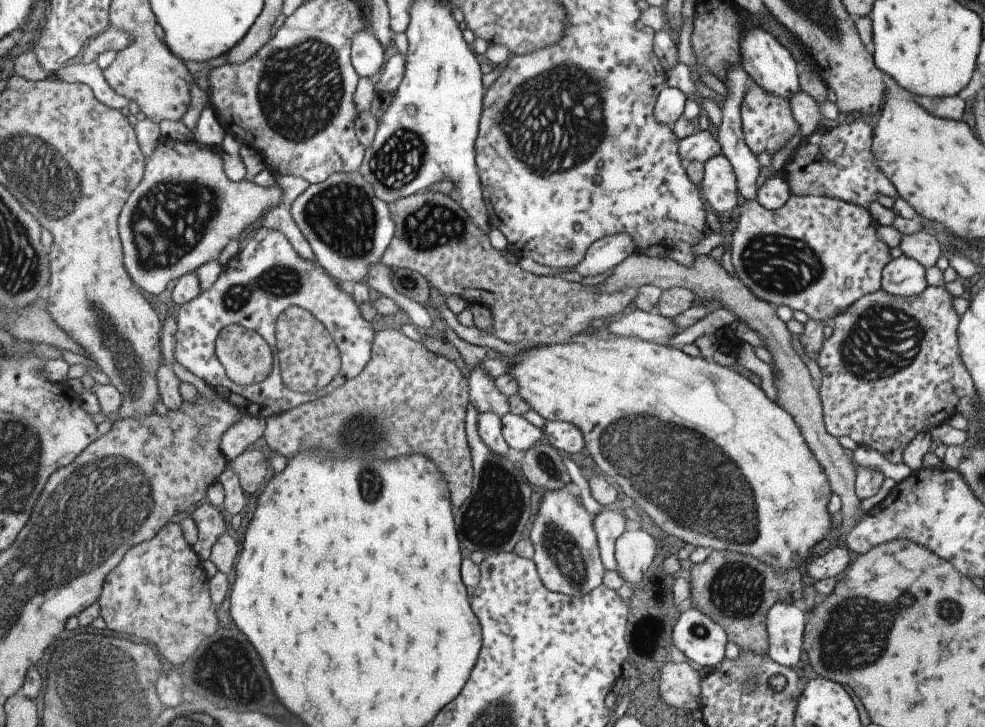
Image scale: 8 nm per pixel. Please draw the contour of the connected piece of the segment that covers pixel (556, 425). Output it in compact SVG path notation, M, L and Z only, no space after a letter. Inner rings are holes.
M546 421L543 428L546 442L553 448L563 450L567 454L580 453L584 449L584 441L581 432L571 424L562 421Z

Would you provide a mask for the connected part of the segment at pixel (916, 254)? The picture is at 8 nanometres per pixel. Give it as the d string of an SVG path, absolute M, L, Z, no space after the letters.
M925 231L902 234L898 247L903 255L918 262L924 269L933 266L939 255L943 254L939 242Z

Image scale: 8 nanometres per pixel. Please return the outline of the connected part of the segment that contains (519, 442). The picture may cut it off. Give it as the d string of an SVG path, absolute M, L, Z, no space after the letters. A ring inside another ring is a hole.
M510 413L500 417L500 424L500 432L507 446L519 452L531 448L542 436L541 430L529 424L524 418Z

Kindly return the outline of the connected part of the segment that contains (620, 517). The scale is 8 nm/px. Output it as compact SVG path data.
M603 508L591 520L604 570L615 572L615 542L624 533L625 522L627 521L622 511L623 509L607 510Z

